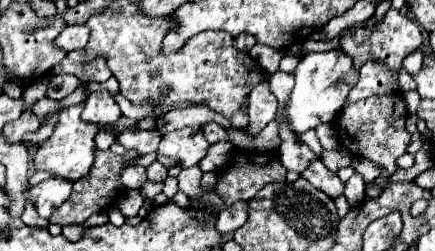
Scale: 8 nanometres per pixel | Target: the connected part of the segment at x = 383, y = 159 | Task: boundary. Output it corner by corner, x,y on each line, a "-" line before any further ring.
401,91
385,93
385,95
373,95
355,103
345,105
345,109
337,117
337,131
339,131
339,143
351,151
353,157
363,157
375,163
381,169
381,175
369,183
367,187
387,187
391,183
391,175
399,169
397,159
407,153
407,147
411,143
411,135
405,129
407,119
407,103
403,99

